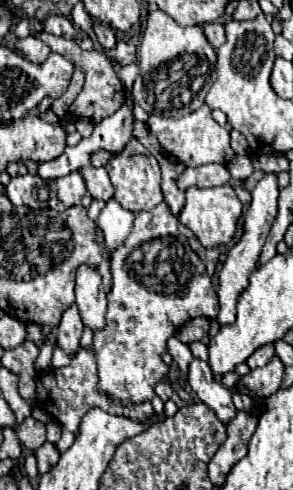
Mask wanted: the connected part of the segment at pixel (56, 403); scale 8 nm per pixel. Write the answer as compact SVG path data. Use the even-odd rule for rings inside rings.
M81 347L73 355L73 359L67 367L51 369L49 373L39 373L39 377L37 377L37 405L45 405L47 401L49 401L49 415L55 417L61 425L61 439L57 443L57 449L61 453L73 445L75 435L79 433L79 421L91 407L101 407L107 413L125 415L125 417L131 417L137 421L143 421L153 413L153 407L149 401L147 403L121 405L121 403L115 403L115 399L111 399L109 395L103 395L103 391L99 391L99 383L97 383L95 355L91 349L85 349L85 347Z

